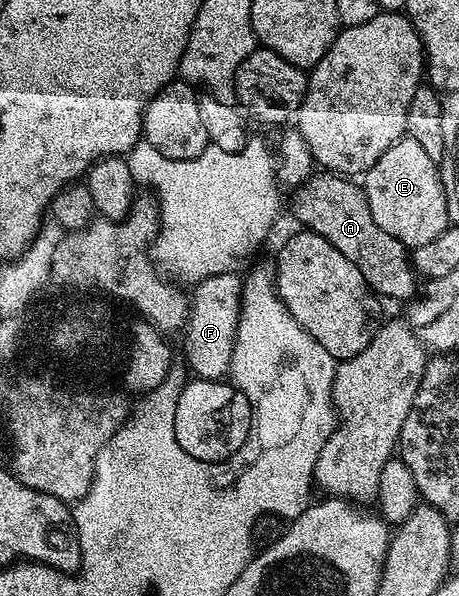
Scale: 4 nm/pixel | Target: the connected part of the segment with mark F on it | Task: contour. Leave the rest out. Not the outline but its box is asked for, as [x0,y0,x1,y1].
[183,272,243,380]

